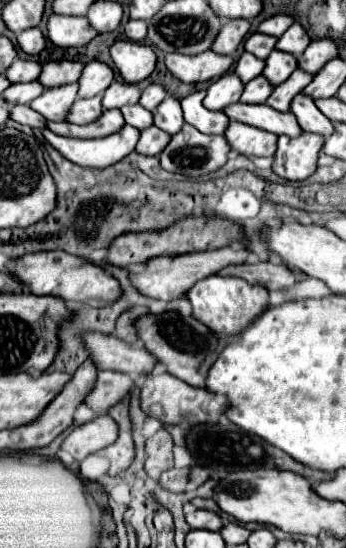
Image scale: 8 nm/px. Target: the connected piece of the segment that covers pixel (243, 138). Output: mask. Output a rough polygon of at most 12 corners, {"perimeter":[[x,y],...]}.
{"perimeter":[[229,123],[225,139],[241,155],[273,157],[277,137]]}

